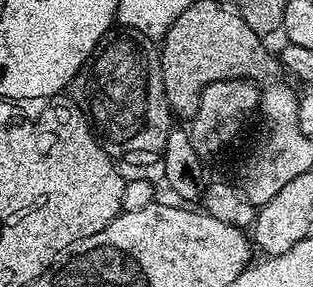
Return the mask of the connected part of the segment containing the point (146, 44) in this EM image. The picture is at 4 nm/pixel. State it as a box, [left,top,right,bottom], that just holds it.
[69,27,173,167]

